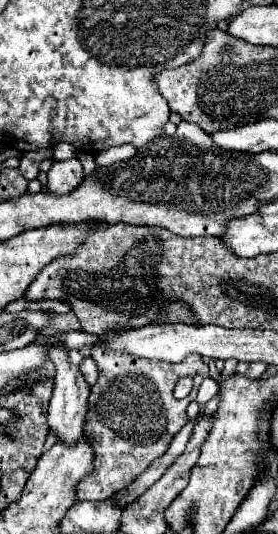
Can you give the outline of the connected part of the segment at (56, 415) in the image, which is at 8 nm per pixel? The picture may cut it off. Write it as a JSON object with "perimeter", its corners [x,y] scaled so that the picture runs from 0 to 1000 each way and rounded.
{"perimeter":[[[191,654],[183,676],[198,680],[205,702],[198,702],[191,743],[183,743],[183,755],[176,755],[176,800],[183,800],[191,811],[205,811],[205,818],[219,826],[234,822],[241,830],[270,830],[299,815],[299,796],[306,796],[306,777],[313,777],[313,755],[320,755],[327,721],[291,702],[291,691],[277,684],[255,684],[241,676],[234,654]]]}

